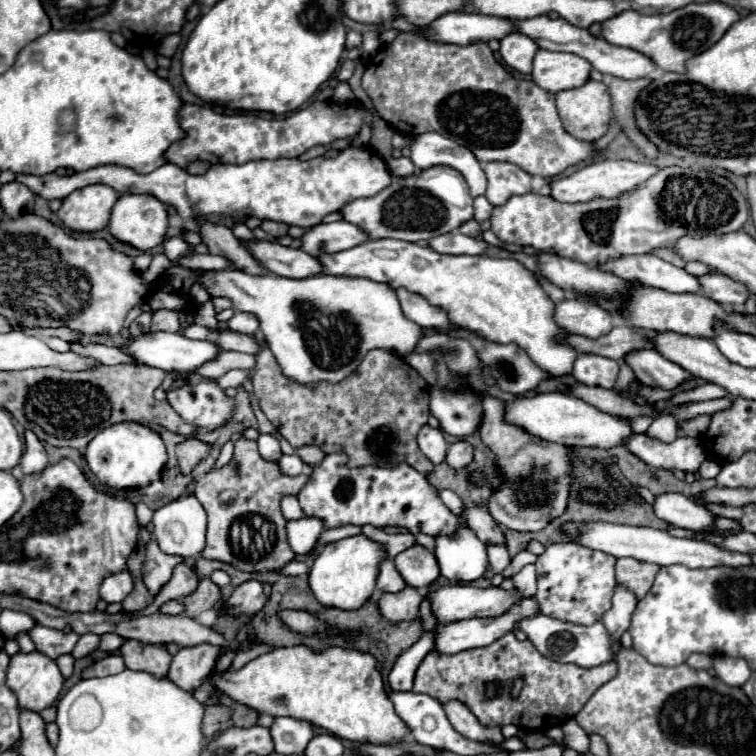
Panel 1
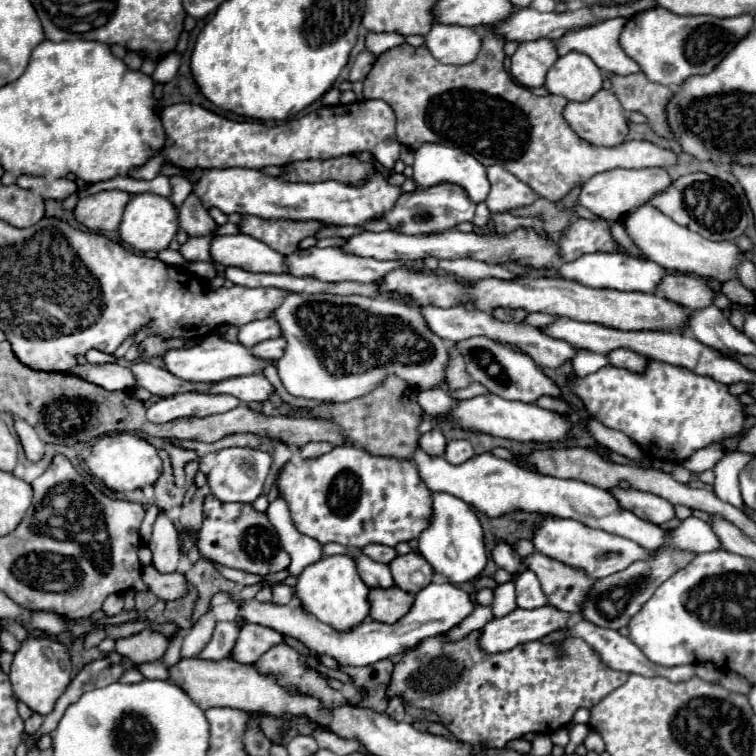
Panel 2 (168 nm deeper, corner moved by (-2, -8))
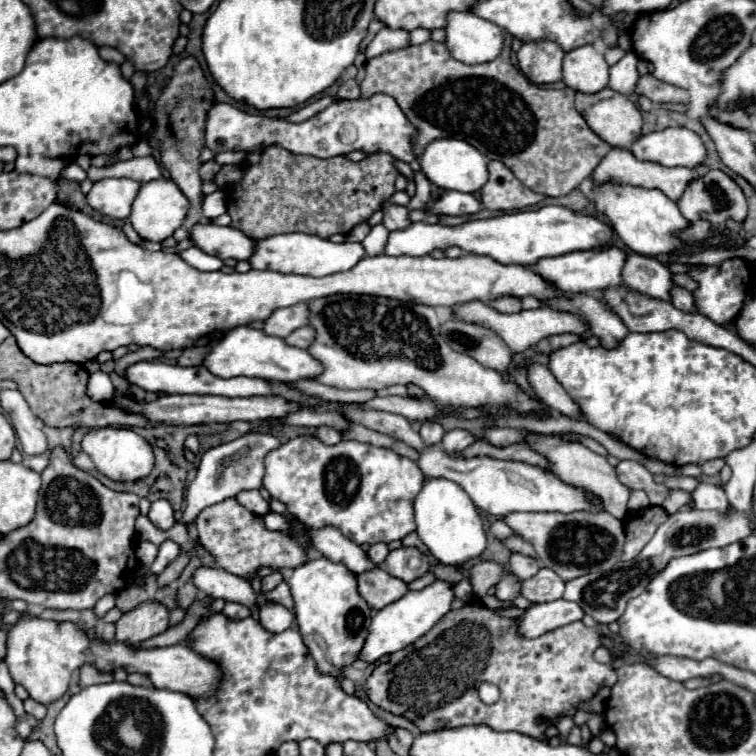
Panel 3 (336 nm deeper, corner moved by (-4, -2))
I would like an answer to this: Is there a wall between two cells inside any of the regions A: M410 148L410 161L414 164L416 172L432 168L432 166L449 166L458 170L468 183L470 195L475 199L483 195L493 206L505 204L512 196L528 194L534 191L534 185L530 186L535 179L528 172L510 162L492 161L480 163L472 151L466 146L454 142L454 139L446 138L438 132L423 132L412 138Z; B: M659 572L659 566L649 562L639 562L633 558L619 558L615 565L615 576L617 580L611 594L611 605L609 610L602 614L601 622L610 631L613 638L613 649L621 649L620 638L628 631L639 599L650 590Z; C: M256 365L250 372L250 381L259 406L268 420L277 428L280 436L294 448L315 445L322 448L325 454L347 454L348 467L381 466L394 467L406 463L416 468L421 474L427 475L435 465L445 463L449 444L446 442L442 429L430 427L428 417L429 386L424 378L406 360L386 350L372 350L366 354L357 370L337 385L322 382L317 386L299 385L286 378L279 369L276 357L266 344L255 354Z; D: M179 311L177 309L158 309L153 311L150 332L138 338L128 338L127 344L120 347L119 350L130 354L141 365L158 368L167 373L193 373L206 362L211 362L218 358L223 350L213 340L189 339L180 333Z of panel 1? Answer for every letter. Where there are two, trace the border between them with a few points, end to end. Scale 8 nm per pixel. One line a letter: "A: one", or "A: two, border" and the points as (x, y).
A: two, border (481, 163), (481, 169), (486, 178), (486, 189), (483, 195)
B: two, border (617, 583), (623, 583), (639, 598)
C: two, border (426, 424), (417, 432), (416, 443), (419, 449), (435, 464)
D: two, border (150, 332), (162, 330), (179, 333)

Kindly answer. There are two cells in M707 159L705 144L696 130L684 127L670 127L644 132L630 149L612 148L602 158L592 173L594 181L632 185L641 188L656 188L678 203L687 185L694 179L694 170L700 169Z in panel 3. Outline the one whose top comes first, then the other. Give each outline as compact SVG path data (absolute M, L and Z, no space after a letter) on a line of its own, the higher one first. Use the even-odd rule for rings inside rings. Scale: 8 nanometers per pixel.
M684 127L646 131L630 145L630 152L639 160L693 170L702 168L707 159L707 150L699 133Z
M612 148L607 152L606 156L602 158L600 164L592 173L594 181L604 183L613 181L617 184L632 185L641 188L656 188L668 196L670 200L678 203L680 197L683 196L687 185L694 179L694 170L684 167L668 167L658 164L658 162L651 162L649 160L639 160L636 158L630 149Z

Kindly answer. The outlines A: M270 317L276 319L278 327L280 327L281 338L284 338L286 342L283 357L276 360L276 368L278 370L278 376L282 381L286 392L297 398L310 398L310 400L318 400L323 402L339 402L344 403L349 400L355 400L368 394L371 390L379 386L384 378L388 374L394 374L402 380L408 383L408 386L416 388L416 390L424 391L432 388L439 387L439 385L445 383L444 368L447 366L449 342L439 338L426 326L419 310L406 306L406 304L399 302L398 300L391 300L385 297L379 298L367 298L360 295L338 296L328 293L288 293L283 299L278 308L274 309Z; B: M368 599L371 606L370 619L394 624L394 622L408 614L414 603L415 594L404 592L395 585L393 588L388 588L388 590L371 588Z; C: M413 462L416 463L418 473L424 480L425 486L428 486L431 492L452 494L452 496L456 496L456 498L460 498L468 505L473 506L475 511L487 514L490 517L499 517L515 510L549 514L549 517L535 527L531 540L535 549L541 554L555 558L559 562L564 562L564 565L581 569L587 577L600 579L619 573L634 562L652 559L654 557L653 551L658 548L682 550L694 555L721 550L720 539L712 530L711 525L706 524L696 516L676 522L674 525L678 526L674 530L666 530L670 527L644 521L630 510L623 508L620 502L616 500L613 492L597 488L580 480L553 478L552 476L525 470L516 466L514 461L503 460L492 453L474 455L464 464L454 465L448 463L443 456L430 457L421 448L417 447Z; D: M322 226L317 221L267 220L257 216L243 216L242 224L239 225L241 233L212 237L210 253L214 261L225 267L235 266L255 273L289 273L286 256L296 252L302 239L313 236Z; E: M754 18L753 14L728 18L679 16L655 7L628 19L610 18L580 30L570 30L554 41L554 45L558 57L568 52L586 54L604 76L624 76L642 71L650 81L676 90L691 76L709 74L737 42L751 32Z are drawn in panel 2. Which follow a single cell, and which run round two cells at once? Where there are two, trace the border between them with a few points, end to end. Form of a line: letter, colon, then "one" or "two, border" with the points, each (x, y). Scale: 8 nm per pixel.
A: one
B: one
C: two, border (549, 516), (575, 519), (591, 527), (622, 535), (636, 541), (652, 552)
D: two, border (241, 233), (243, 232), (260, 239), (285, 256)
E: two, border (627, 19), (618, 36), (618, 43), (641, 70)

